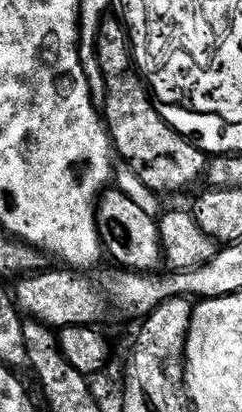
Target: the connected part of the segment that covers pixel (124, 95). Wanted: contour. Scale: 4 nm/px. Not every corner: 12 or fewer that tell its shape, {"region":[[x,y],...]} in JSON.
{"region":[[127,29],[97,38],[114,150],[158,194],[185,189],[208,156],[162,118]]}

